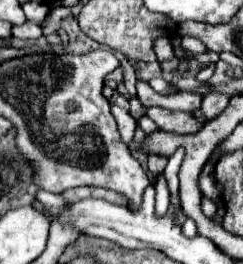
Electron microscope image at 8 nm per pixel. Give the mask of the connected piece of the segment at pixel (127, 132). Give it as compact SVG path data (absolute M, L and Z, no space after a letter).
M112 104L112 116L116 118L116 124L118 124L118 130L120 130L120 136L122 136L122 142L124 144L130 144L134 137L134 132L137 126L137 122L130 115L130 112Z

